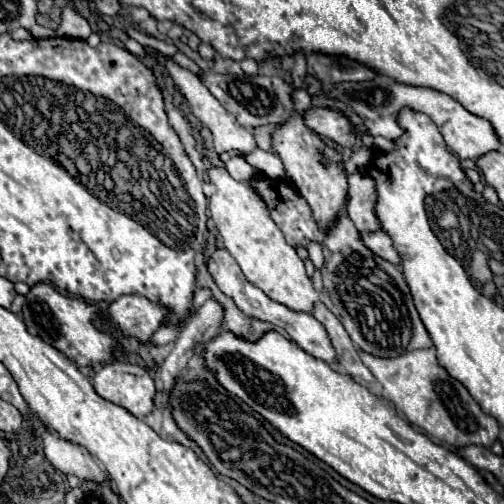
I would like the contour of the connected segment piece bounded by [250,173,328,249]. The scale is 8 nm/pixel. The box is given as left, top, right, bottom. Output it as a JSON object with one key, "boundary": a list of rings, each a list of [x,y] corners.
{"boundary":[[[256,173],[256,175],[250,179],[250,187],[262,197],[262,201],[266,203],[266,209],[268,209],[270,217],[274,219],[274,223],[280,227],[280,231],[284,233],[286,241],[288,241],[294,249],[296,249],[298,245],[304,247],[304,249],[308,249],[308,245],[310,245],[312,241],[316,241],[316,243],[322,245],[322,241],[326,239],[328,231],[322,231],[322,229],[320,229],[320,225],[318,225],[316,219],[312,217],[310,205],[306,203],[306,199],[304,199],[302,195],[298,195],[298,193],[294,191],[294,187],[288,185],[288,181],[284,181],[284,179],[270,179],[270,177],[262,175],[262,173]]]}

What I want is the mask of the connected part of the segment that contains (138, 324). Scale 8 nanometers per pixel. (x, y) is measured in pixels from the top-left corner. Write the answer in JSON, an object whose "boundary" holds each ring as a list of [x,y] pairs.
{"boundary":[[[138,293],[124,295],[110,303],[108,313],[112,323],[124,335],[136,337],[138,341],[148,341],[164,325],[164,319],[172,317],[172,311],[166,305]]]}

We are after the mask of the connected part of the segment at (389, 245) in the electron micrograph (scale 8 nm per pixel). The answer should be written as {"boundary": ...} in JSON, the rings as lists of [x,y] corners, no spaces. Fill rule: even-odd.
{"boundary":[[[382,229],[376,231],[376,233],[372,233],[372,235],[362,235],[362,239],[364,239],[364,245],[366,245],[370,251],[374,251],[374,253],[380,255],[382,259],[386,259],[386,261],[390,261],[390,263],[394,263],[394,265],[400,267],[402,259],[400,259],[400,255],[398,255],[392,239],[390,239]]]}

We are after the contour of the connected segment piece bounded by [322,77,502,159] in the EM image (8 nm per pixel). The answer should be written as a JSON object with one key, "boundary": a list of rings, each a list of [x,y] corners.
{"boundary":[[[374,77],[370,81],[344,81],[344,83],[334,83],[334,85],[322,85],[322,91],[330,99],[338,99],[346,105],[352,107],[352,111],[364,121],[366,133],[372,137],[382,135],[384,139],[398,139],[402,137],[404,129],[398,125],[398,113],[402,107],[408,107],[418,113],[426,113],[442,133],[446,145],[450,151],[458,155],[458,159],[476,159],[476,155],[484,155],[484,151],[498,151],[502,149],[492,125],[466,111],[458,101],[448,97],[446,93],[440,93],[436,89],[426,89],[426,87],[412,87],[412,85],[402,85],[402,83],[386,83],[390,81],[388,77]]]}

